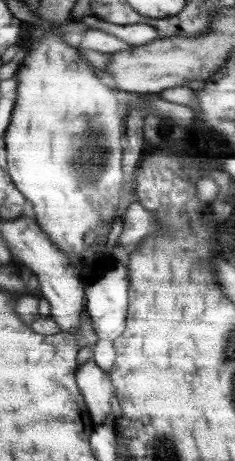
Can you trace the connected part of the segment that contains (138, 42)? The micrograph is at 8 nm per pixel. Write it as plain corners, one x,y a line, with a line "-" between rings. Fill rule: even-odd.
88,17
82,20
87,27
100,30
114,36
116,39
123,41
130,47
138,47
149,44
152,40
156,40
158,32
148,24
134,24
129,26
117,26
104,22
95,17

